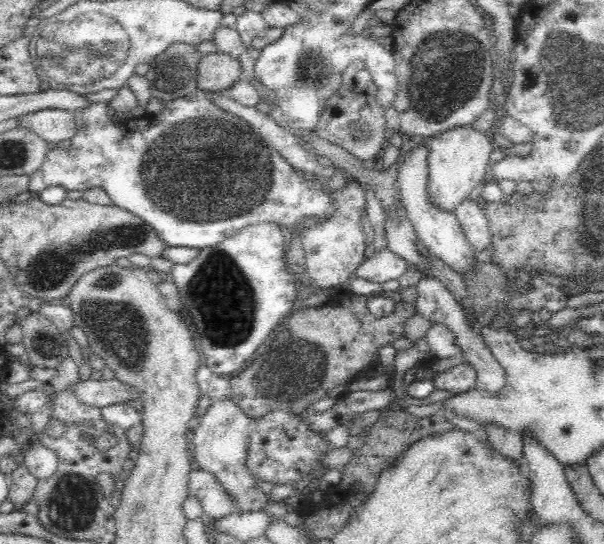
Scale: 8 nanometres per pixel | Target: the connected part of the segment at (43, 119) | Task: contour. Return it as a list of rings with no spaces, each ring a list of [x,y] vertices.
[[[41,109],[28,114],[20,127],[31,129],[47,142],[60,143],[74,137],[78,127],[74,122],[73,112],[67,109]]]

